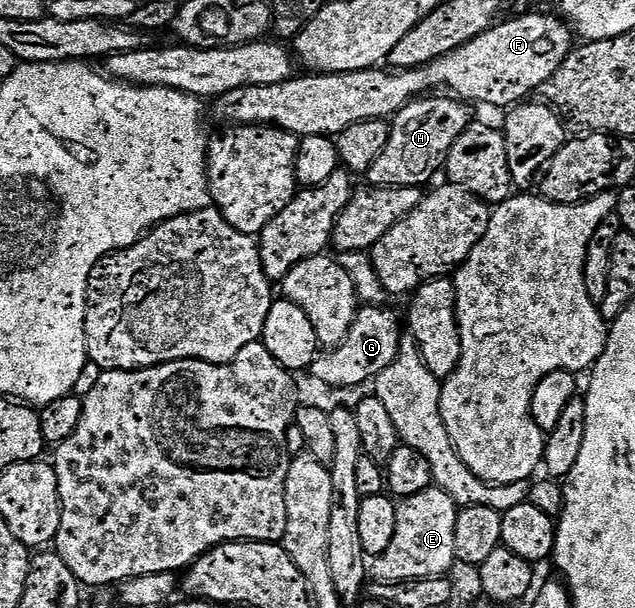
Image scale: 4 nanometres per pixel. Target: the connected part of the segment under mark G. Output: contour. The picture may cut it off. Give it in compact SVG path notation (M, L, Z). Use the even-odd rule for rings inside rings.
M365 306L358 311L355 322L343 343L330 347L326 354L318 355L311 375L329 388L357 388L369 379L380 377L397 363L397 353L403 341L403 324L386 306Z

